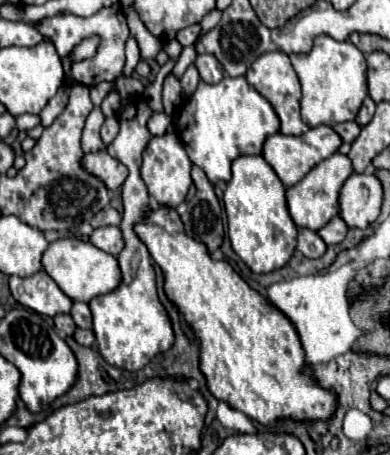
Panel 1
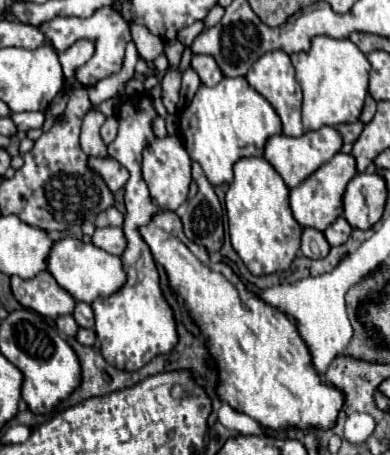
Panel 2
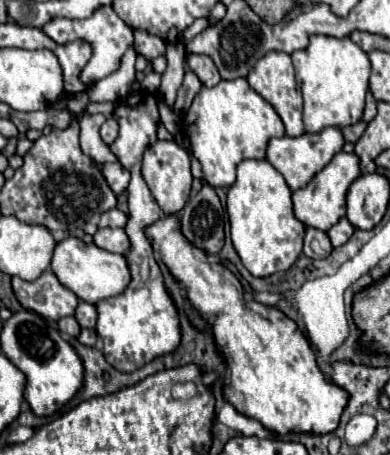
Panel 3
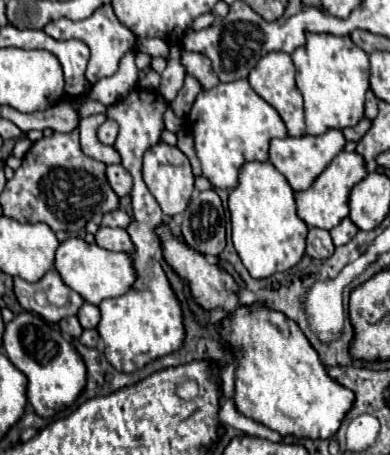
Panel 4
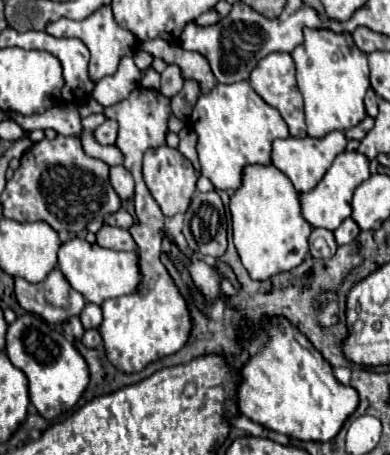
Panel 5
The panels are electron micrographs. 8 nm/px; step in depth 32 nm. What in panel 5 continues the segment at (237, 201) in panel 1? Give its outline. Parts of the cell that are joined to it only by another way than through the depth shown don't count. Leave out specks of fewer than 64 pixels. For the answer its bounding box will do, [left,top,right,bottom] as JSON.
[230,166,312,280]

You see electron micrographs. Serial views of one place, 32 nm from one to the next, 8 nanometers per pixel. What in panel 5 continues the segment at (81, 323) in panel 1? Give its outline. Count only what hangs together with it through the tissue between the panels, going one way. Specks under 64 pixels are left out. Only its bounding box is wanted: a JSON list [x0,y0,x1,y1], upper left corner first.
[80,302,102,330]

